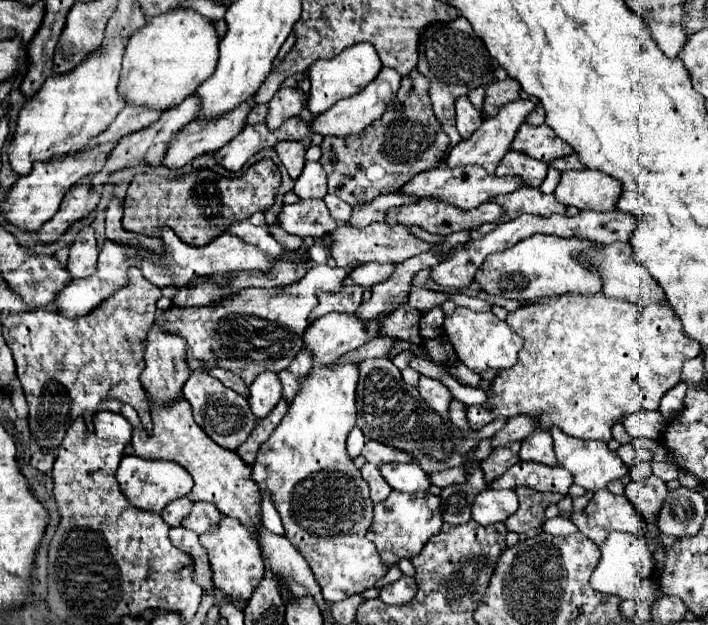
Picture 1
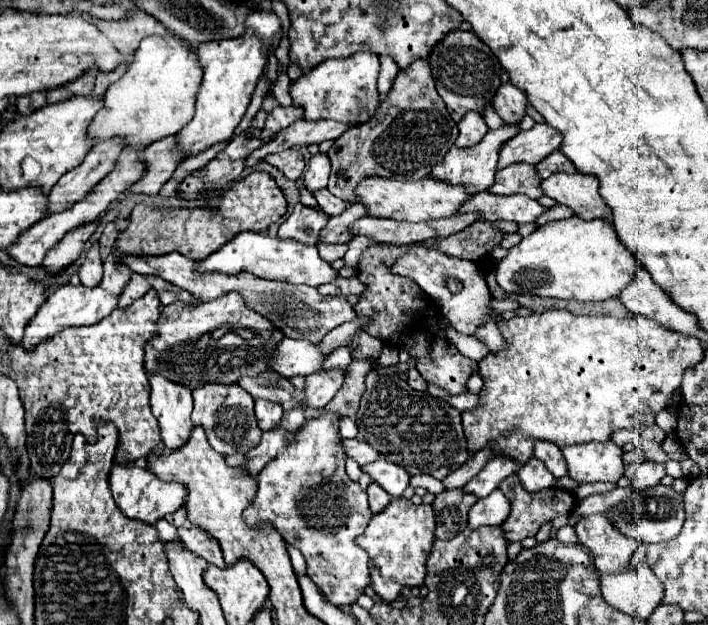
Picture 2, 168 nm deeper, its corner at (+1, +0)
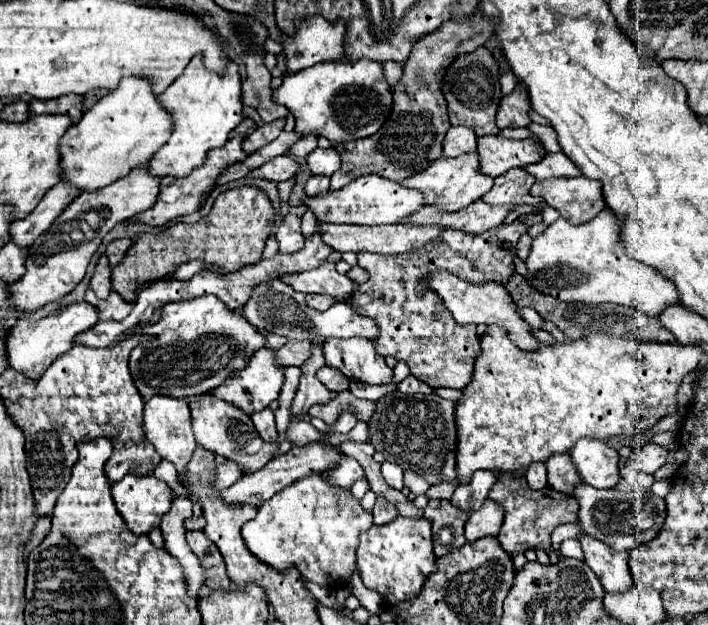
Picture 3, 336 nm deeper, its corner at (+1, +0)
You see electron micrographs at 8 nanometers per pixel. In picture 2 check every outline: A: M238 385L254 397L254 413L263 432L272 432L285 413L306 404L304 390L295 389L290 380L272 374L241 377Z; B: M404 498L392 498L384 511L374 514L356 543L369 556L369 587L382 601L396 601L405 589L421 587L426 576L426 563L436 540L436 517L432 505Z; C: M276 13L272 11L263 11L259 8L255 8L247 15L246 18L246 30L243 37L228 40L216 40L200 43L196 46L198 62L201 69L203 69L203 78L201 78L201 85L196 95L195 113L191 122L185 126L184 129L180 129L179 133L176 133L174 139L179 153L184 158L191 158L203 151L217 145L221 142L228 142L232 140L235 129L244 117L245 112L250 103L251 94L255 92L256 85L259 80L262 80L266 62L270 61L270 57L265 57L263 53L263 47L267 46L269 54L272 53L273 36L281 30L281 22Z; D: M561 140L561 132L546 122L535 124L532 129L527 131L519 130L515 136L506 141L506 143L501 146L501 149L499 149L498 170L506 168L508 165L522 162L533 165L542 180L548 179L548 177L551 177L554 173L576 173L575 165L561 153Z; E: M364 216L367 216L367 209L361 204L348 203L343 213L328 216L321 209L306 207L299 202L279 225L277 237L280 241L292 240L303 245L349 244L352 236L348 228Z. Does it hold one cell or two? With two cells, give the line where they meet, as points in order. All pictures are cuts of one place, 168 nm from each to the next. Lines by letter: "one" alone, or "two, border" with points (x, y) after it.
A: two, border (254, 399), (261, 397), (272, 400), (280, 406), (284, 413)
B: one
C: one
D: two, border (559, 150), (557, 149), (550, 155), (545, 156), (534, 166)
E: two, border (328, 216), (324, 227), (319, 232), (317, 242)

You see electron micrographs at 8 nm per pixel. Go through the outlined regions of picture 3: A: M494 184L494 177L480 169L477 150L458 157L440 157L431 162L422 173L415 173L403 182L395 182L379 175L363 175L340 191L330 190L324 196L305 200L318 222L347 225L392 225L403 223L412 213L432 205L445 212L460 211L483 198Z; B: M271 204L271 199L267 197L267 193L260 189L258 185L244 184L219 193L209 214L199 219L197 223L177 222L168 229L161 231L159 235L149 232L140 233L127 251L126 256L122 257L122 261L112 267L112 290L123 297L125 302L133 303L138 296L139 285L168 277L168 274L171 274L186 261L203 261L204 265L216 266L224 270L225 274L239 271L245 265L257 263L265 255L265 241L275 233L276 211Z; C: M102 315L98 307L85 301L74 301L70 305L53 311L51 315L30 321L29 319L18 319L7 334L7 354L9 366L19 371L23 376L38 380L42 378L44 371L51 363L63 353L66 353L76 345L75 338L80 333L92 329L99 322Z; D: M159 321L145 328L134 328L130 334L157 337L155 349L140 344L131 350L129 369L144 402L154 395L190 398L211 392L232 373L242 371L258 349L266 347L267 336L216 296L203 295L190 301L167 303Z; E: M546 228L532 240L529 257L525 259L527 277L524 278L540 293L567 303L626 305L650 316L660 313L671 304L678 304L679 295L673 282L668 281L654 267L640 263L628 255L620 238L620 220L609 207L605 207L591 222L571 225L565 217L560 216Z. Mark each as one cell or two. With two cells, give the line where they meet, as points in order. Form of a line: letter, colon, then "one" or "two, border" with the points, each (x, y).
A: two, border (401, 184), (417, 188), (422, 193), (426, 205)
B: one
C: one
D: one
E: one

